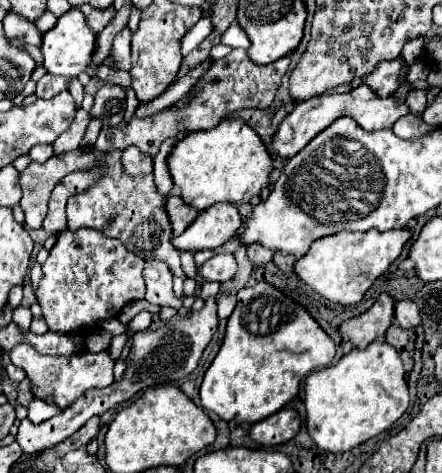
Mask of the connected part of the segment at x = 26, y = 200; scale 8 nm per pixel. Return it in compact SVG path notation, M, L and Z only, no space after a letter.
M93 149L71 151L59 157L51 157L45 163L29 163L25 171L19 173L19 185L23 191L21 209L25 213L25 223L31 229L39 229L47 214L49 195L53 187L71 171L81 167L91 167L95 161Z

